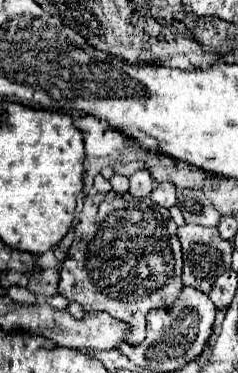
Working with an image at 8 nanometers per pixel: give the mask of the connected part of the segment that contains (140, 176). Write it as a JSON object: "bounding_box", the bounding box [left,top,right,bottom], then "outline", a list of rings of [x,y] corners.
{"bounding_box":[129,169,155,197],"outline":[[[139,169],[135,171],[131,177],[131,187],[129,187],[129,193],[133,197],[147,197],[151,193],[151,189],[155,187],[155,181],[151,177],[151,173],[147,169]]]}

